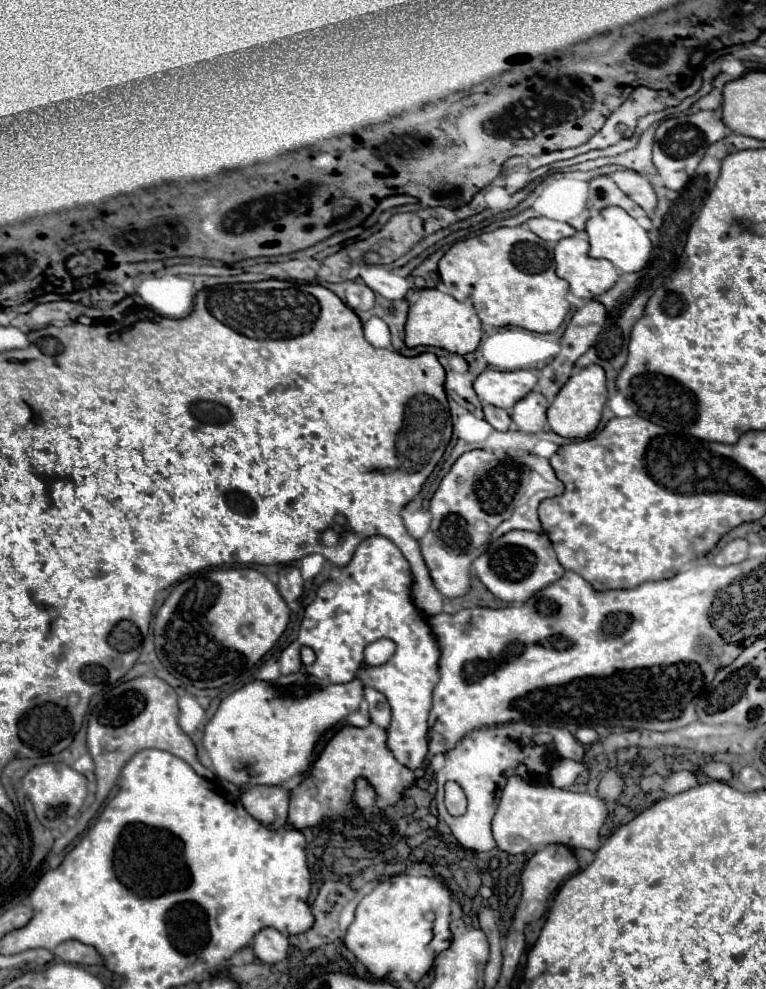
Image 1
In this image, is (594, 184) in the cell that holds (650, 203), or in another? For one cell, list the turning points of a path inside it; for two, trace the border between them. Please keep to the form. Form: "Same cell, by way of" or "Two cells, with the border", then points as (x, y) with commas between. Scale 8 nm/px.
Two cells, with the border (611, 177), (617, 183), (617, 187), (627, 197), (633, 199), (639, 207), (644, 209)

